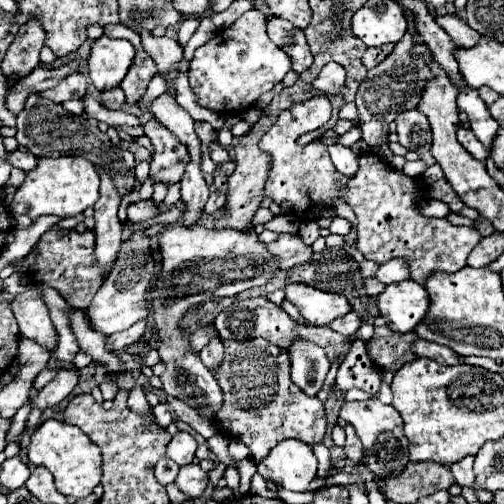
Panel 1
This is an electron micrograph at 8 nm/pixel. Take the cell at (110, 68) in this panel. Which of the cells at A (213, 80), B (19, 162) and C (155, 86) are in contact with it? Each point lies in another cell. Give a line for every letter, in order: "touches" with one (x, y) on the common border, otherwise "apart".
A: apart
B: apart
C: apart

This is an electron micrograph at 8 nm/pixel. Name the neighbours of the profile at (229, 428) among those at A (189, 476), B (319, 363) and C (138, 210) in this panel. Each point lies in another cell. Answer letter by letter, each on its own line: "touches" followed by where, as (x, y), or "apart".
A: apart
B: touches (302, 389)
C: apart

